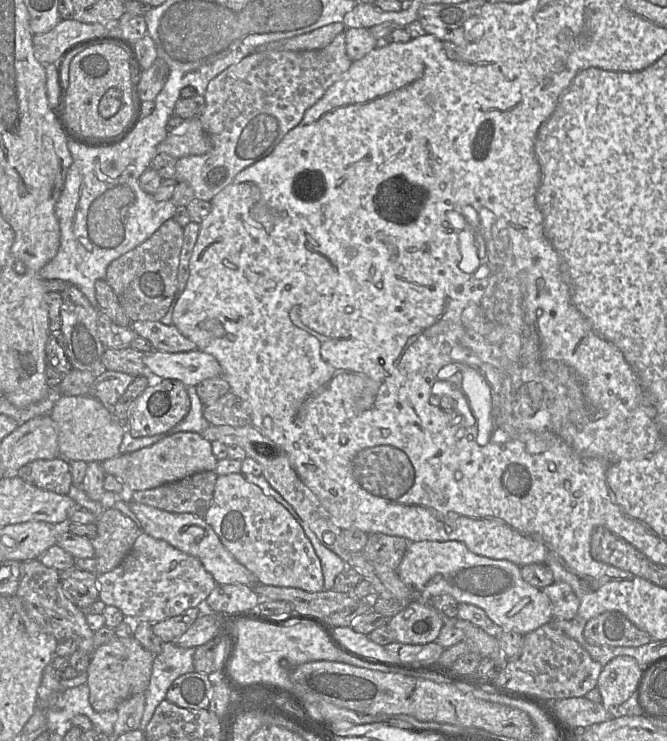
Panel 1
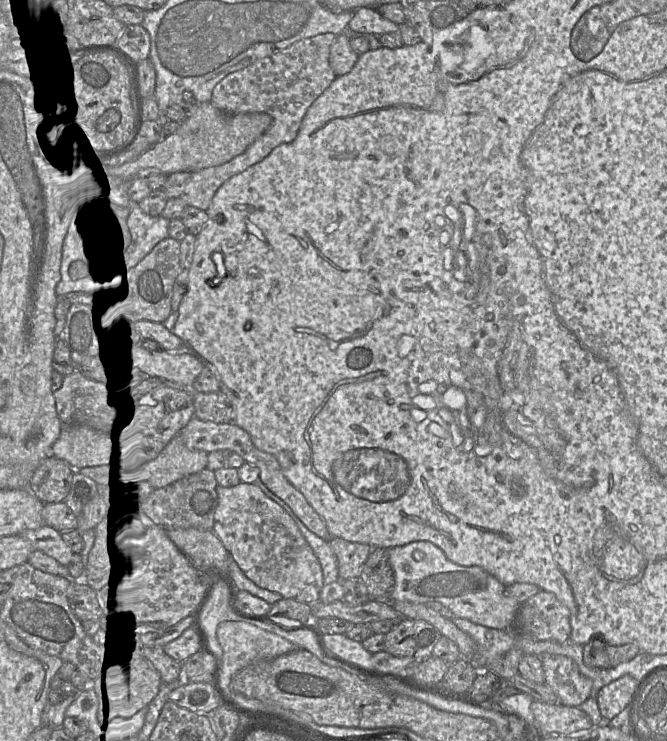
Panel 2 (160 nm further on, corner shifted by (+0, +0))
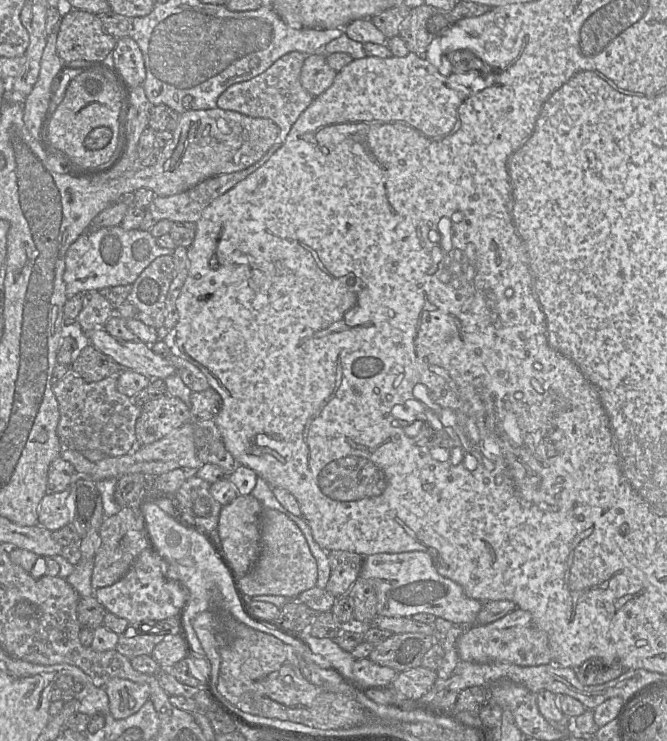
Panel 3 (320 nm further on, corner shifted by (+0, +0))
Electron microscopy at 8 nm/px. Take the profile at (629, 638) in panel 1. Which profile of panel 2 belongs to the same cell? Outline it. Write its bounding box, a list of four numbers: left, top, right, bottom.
[583,636,639,669]

